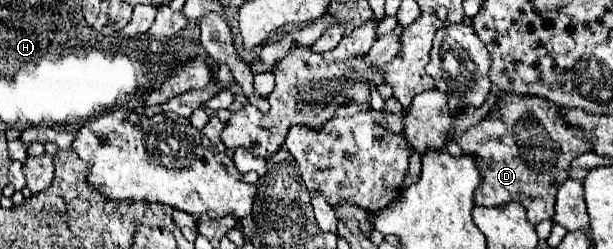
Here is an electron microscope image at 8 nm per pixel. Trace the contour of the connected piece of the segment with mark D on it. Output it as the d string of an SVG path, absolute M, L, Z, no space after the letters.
M494 89L494 91L500 93L502 97L492 109L492 113L488 115L488 119L484 119L476 127L470 127L464 135L460 135L460 139L454 139L454 141L462 147L462 151L480 157L480 171L482 171L484 183L474 193L476 205L494 207L494 205L504 205L506 199L518 201L526 207L528 221L538 225L544 219L552 219L556 191L568 177L570 161L582 155L584 151L590 151L590 143L580 135L580 131L574 131L560 119L560 111L556 111L558 107L552 101L542 97L528 97L520 93L506 93L500 89Z

